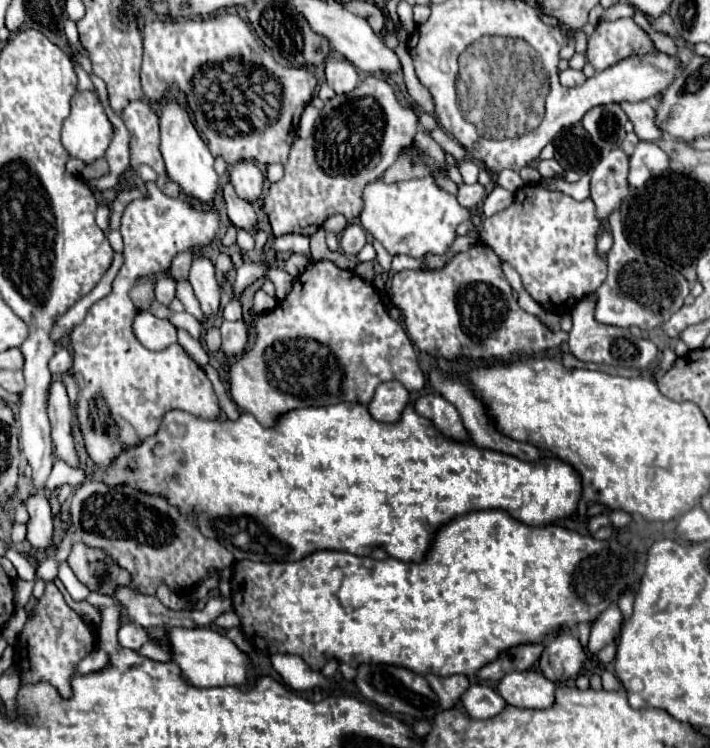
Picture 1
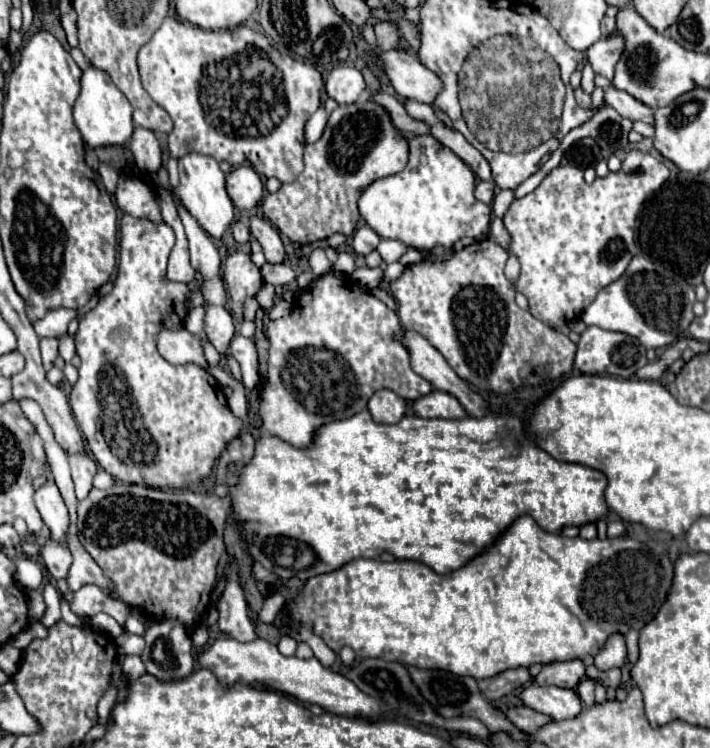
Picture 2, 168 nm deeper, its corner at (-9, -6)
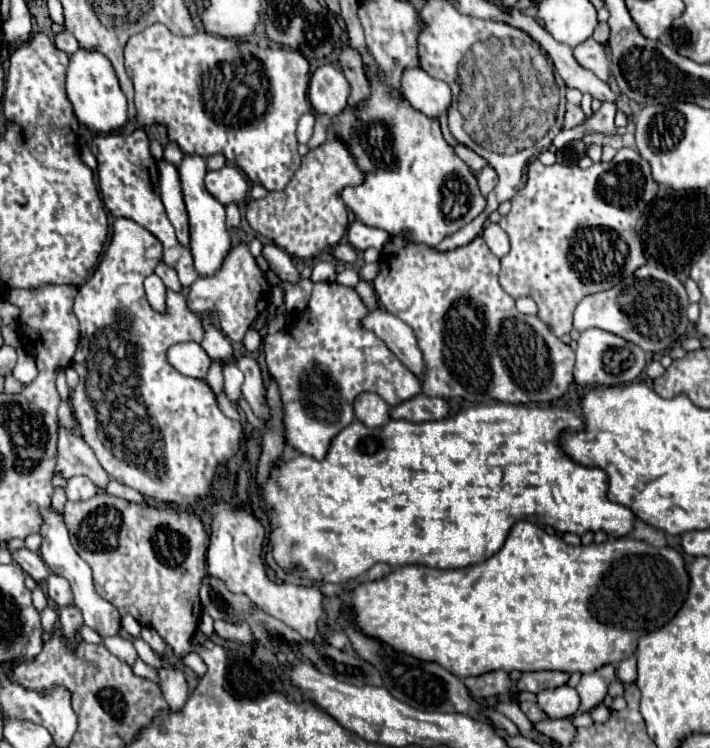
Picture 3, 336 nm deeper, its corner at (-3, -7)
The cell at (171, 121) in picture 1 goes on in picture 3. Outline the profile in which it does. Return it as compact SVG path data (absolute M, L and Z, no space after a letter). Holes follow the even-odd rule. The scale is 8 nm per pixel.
M185 156L179 164L179 174L183 184L185 206L189 212L189 250L193 256L193 266L199 276L213 276L221 270L221 264L231 248L231 240L225 228L225 206L205 190L203 178L207 174L207 164L203 156Z

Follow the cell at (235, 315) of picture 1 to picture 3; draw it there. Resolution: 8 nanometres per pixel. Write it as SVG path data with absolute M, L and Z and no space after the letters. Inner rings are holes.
M249 330L245 340L243 340L243 346L247 352L259 352L261 348L261 334L257 330Z

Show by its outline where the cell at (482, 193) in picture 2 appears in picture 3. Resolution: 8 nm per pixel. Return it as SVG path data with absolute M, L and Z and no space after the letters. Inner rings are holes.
M485 166L485 168L479 172L477 180L479 180L481 194L483 194L483 196L487 196L487 194L495 188L495 184L497 184L497 172L495 172L491 166Z

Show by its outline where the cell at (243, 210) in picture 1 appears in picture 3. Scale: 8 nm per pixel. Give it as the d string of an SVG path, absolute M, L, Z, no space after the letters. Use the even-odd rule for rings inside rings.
M265 244L263 248L263 258L269 262L269 268L285 282L297 284L301 280L299 270L295 268L295 264L291 262L291 256L287 252L283 252L281 248L277 248L275 244Z

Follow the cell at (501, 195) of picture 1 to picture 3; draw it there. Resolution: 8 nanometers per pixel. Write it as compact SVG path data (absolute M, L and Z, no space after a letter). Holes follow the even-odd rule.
M487 224L483 228L483 240L487 242L489 250L497 256L497 258L503 258L507 252L509 252L509 238L507 234L501 230L499 224Z

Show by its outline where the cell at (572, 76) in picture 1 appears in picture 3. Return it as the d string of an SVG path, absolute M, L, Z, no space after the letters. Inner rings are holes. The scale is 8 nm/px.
M569 106L569 108L567 108L567 112L565 112L563 128L565 128L565 130L575 128L575 126L577 126L577 124L581 124L581 122L583 122L583 112L581 112L581 108L577 108L577 106Z

